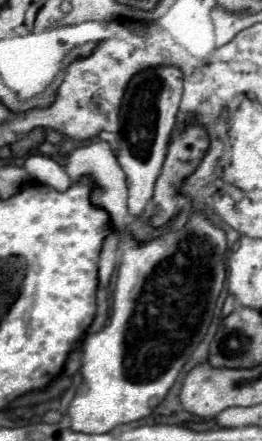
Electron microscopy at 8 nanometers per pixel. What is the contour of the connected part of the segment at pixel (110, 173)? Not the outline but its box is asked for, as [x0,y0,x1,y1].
[64,140,128,230]

